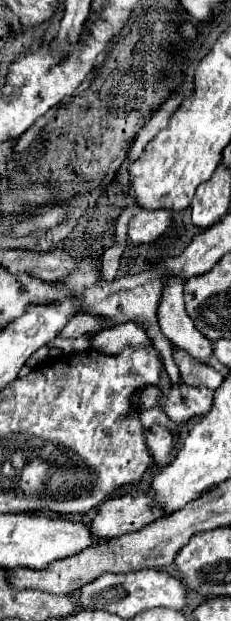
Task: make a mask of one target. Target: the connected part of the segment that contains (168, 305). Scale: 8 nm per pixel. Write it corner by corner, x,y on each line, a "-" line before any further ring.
168,273
164,277
164,291
158,305
158,325
172,345
184,349
192,359
206,365
212,357
212,341
208,341
184,311
182,279

